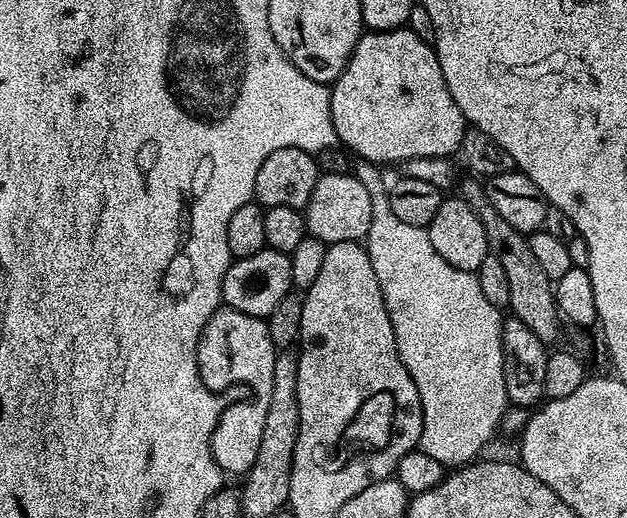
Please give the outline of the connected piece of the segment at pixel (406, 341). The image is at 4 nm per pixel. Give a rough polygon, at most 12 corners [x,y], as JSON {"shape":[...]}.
{"shape":[[391,212],[363,245],[423,404],[419,449],[460,468],[511,406],[505,318]]}

